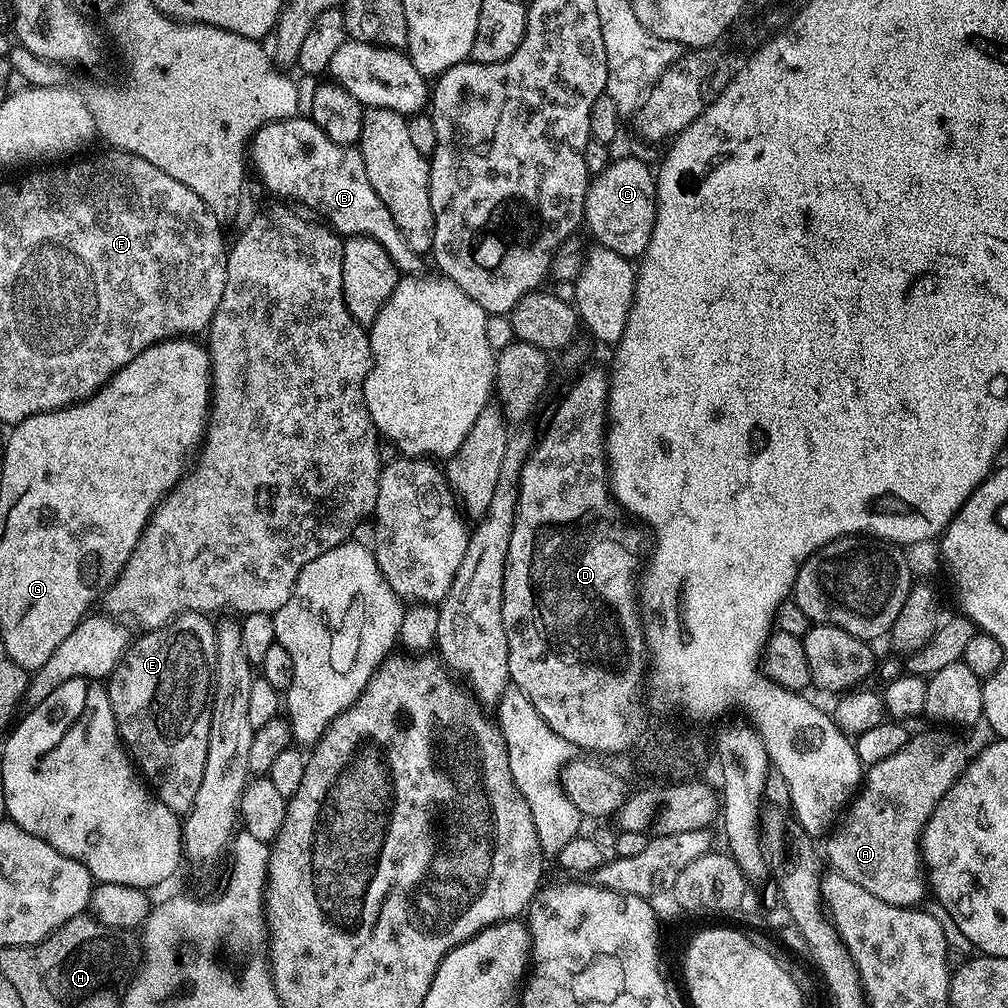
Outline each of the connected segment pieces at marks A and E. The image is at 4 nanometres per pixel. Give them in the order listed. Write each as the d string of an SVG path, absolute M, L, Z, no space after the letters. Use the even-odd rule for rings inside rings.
M940 731L944 732L913 735L898 754L871 765L863 773L862 783L842 819L827 837L829 865L835 871L850 878L850 882L858 882L862 890L870 890L874 898L899 908L923 905L924 895L929 895L922 851L924 831L938 802L968 769L967 746L951 736L951 731Z
M182 612L179 616L164 625L163 628L154 628L145 631L131 641L127 654L120 660L120 664L112 675L107 677L106 687L110 706L114 710L116 725L120 731L120 740L128 749L137 769L142 773L143 779L147 781L156 797L170 810L177 814L187 814L194 806L194 794L198 794L198 786L202 782L202 770L206 770L206 746L210 742L210 718L212 717L212 693L214 691L214 677L216 675L216 624L213 623L203 612Z

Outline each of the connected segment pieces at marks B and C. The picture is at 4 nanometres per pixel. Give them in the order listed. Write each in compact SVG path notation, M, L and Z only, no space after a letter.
M293 118L290 120L275 120L263 124L252 136L250 141L250 164L256 167L260 180L276 196L285 196L288 200L301 200L308 208L313 208L320 217L330 225L333 232L341 237L369 236L390 254L397 269L404 274L416 274L421 271L421 253L410 250L406 246L406 238L398 234L398 226L394 226L394 218L390 218L390 210L386 210L382 198L374 194L374 186L370 186L370 178L366 178L366 162L362 158L359 147L330 142L322 130L311 118Z
M624 156L621 160L613 159L608 168L595 173L588 185L588 194L584 203L584 224L596 235L595 243L602 248L609 248L629 258L643 257L650 246L650 238L656 225L656 176L640 160Z

